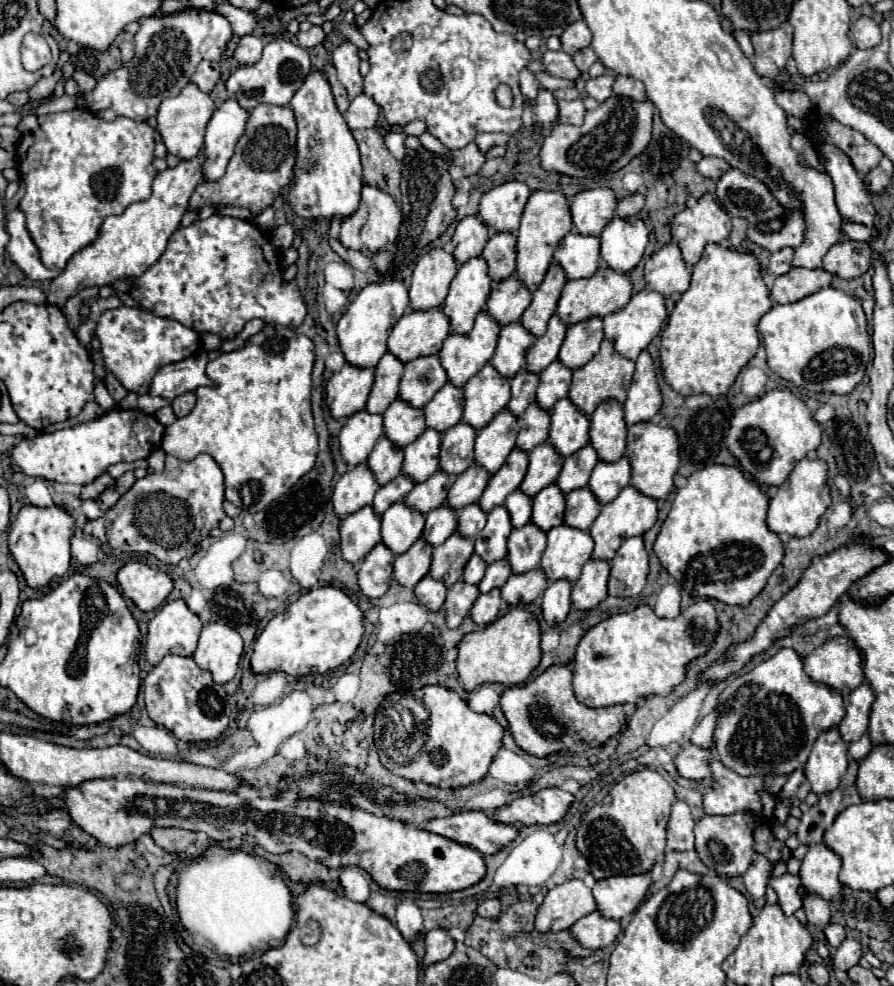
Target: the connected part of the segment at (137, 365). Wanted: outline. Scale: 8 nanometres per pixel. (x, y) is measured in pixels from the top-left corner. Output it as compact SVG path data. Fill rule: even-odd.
M128 305L104 311L96 327L96 337L102 347L104 367L114 373L126 391L136 395L150 393L152 379L164 365L182 361L200 349L200 335L194 329Z

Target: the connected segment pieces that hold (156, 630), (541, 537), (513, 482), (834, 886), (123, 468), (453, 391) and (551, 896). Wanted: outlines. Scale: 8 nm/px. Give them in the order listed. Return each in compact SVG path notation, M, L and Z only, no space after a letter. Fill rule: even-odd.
M184 599L168 601L148 623L146 659L156 665L164 655L192 655L202 631L200 617L188 609Z
M532 521L520 529L512 529L508 541L508 559L512 573L526 573L536 569L546 549L546 533Z
M514 449L506 463L490 477L482 497L480 497L480 507L484 511L490 511L494 505L502 505L504 499L520 487L524 475L528 469L528 453L524 449Z
M826 843L810 845L800 867L804 889L810 889L810 893L818 893L828 901L832 897L838 897L838 893L842 891L842 885L838 881L840 865L840 855L836 855Z
M132 461L132 463L118 463L118 465L112 465L112 467L108 469L108 473L110 473L112 477L120 477L120 475L124 475L126 471L134 471L134 469L138 469L138 467L144 467L144 469L148 469L148 461Z
M448 381L424 407L426 425L442 433L462 419L462 411L464 411L464 389Z
M570 879L548 891L536 917L536 931L556 933L570 929L582 917L594 913L598 903L582 879Z

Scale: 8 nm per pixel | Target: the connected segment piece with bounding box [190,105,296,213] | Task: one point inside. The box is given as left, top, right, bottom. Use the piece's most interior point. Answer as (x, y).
(265, 156)

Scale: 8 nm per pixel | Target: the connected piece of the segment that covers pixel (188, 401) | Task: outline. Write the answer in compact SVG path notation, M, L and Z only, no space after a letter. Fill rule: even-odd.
M192 391L182 393L172 401L172 409L174 409L176 417L186 417L192 411L194 405L196 405L196 395Z

